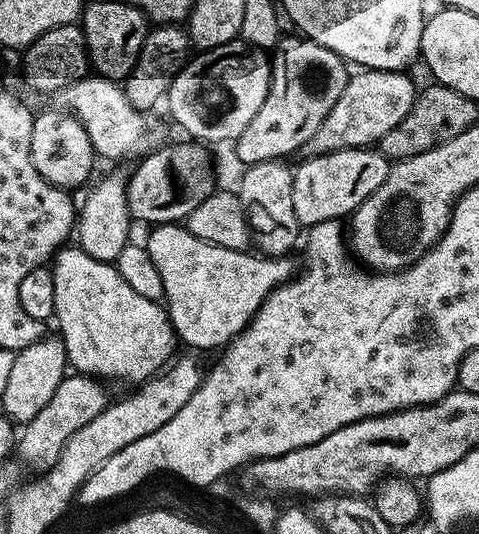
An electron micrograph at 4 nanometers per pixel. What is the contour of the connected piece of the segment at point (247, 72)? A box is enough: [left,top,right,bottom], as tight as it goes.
[164,42,271,145]

